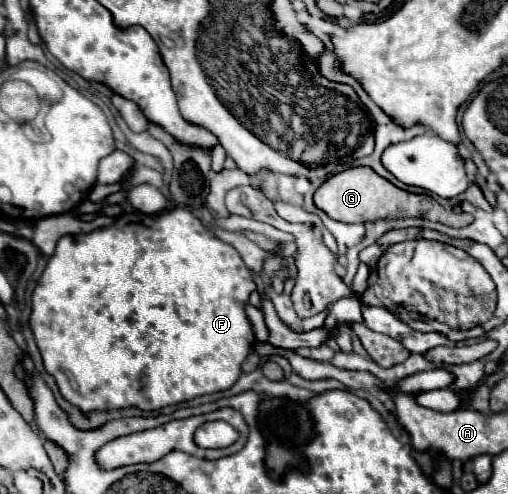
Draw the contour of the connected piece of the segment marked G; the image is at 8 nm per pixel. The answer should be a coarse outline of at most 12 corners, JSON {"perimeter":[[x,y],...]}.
{"perimeter":[[347,168],[313,202],[339,222],[411,216],[463,228],[471,214],[399,190],[371,168]]}

